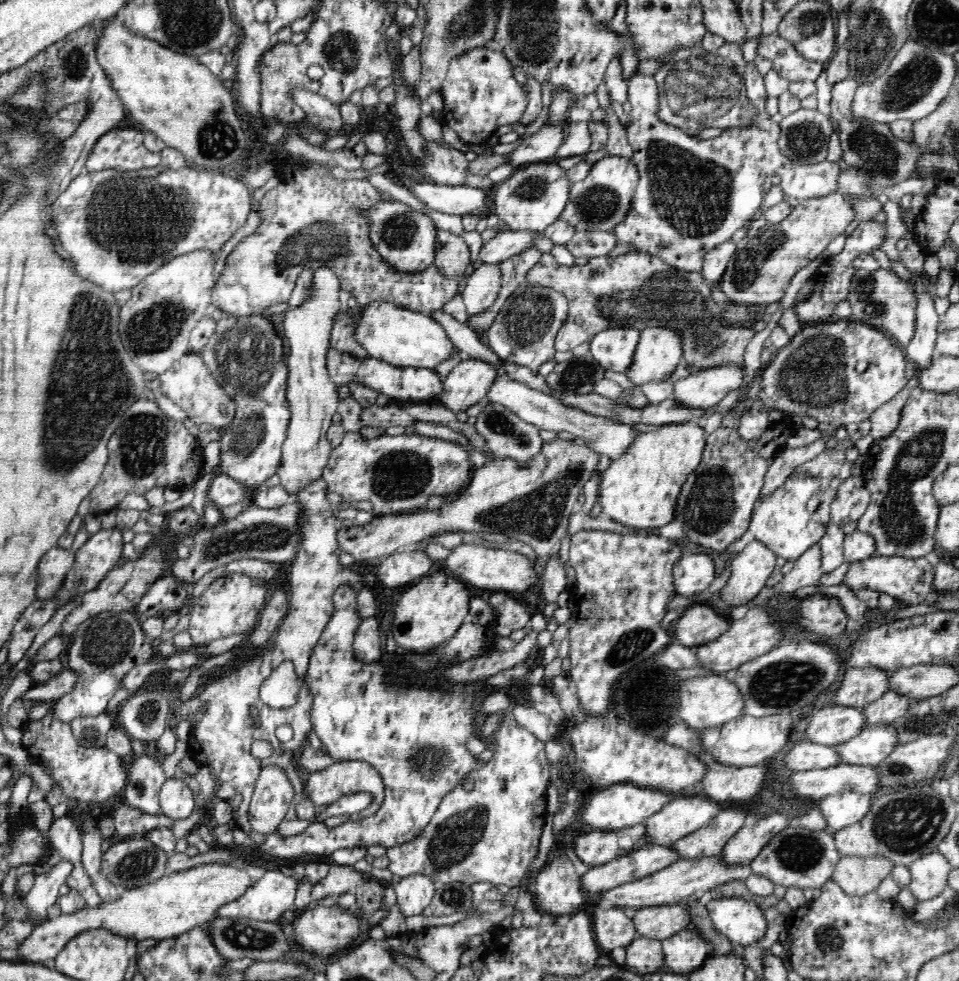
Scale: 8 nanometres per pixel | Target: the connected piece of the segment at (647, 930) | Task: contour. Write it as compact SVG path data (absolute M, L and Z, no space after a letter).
M660 905L644 907L631 913L636 936L664 940L680 930L691 927L688 905Z

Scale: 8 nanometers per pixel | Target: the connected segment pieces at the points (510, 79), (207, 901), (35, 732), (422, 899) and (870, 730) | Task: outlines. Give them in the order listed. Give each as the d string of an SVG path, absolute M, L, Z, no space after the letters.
M492 45L474 48L450 61L441 88L444 99L441 108L443 122L471 148L474 145L486 145L499 126L514 125L522 118L528 106L528 88L516 81L513 69L505 54Z
M210 863L185 871L167 872L158 880L144 886L120 890L121 895L116 900L103 900L95 907L84 906L73 913L62 913L48 918L40 926L33 928L30 936L16 948L18 961L43 964L45 960L55 959L74 936L96 928L105 928L112 934L126 939L135 938L138 941L148 938L164 940L180 936L191 928L212 920L215 912L223 904L236 900L246 892L254 883L250 881L246 869Z
M52 712L37 721L28 721L22 727L20 743L40 765L51 770L50 776L62 787L64 798L80 803L99 804L122 792L127 784L127 773L121 756L103 747L86 747L74 738L71 723L64 722Z
M416 873L394 880L392 886L401 912L407 917L418 915L430 906L437 884L430 877Z
M865 725L858 736L836 744L834 749L840 753L841 764L854 764L876 767L888 758L900 745L900 738L890 725Z

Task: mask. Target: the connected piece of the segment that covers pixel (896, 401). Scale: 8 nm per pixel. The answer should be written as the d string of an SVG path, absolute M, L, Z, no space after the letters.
M919 371L906 383L906 386L886 404L882 404L872 412L869 420L871 422L871 435L875 439L886 438L892 436L892 432L898 428L901 418L901 412L910 398L910 392L919 386Z

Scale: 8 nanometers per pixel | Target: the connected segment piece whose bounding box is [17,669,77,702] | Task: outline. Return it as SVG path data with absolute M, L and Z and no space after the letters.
M64 669L58 676L47 680L43 684L32 686L23 692L17 701L23 699L42 702L46 702L46 700L58 700L66 696L68 691L72 690L76 679L77 672L75 670Z

